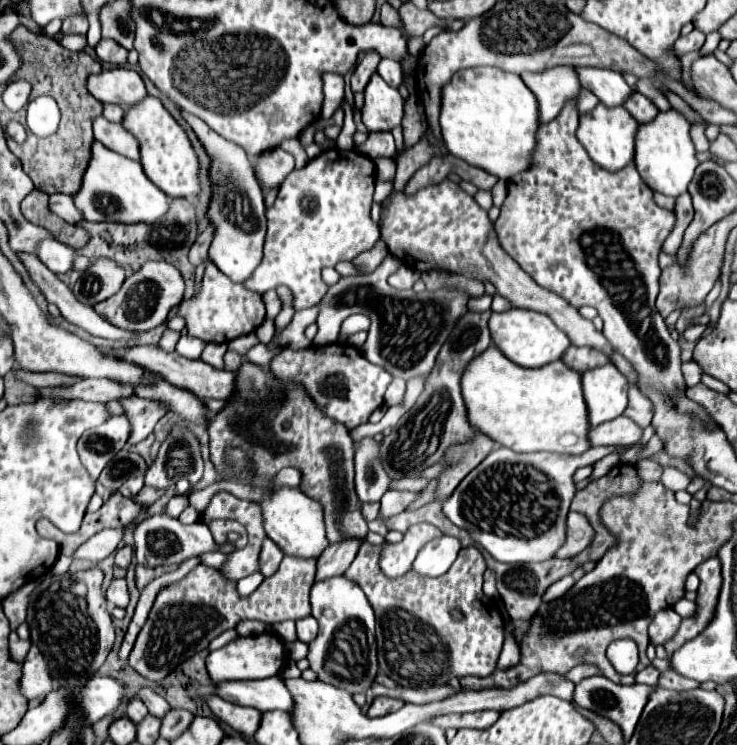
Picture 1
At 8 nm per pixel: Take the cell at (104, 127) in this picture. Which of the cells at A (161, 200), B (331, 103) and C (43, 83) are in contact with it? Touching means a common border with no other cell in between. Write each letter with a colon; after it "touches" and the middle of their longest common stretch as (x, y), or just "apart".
A: touches (116, 151)
B: apart
C: touches (92, 127)

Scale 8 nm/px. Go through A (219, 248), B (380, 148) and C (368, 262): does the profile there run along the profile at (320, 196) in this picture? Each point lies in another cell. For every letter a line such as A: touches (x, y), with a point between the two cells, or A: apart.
A: touches (263, 247)
B: touches (365, 154)
C: touches (366, 250)

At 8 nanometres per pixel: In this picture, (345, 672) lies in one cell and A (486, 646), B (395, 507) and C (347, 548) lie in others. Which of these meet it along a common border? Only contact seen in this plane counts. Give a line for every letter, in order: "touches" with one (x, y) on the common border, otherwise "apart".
A: touches (373, 614)
B: apart
C: touches (329, 577)

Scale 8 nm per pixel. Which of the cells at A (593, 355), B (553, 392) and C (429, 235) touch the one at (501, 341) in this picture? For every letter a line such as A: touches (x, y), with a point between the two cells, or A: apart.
A: touches (564, 351)
B: touches (521, 365)
C: touches (550, 319)

